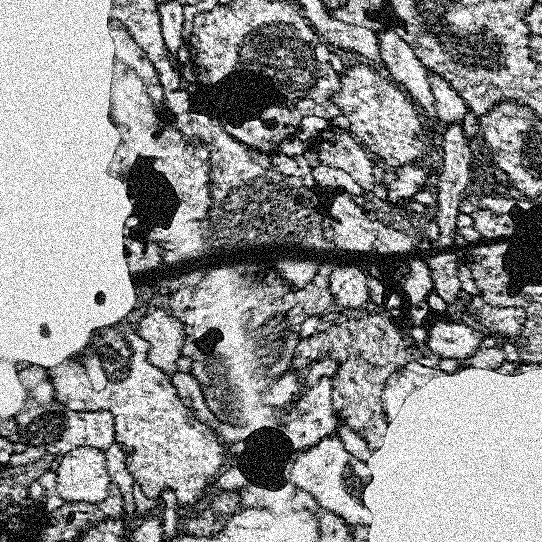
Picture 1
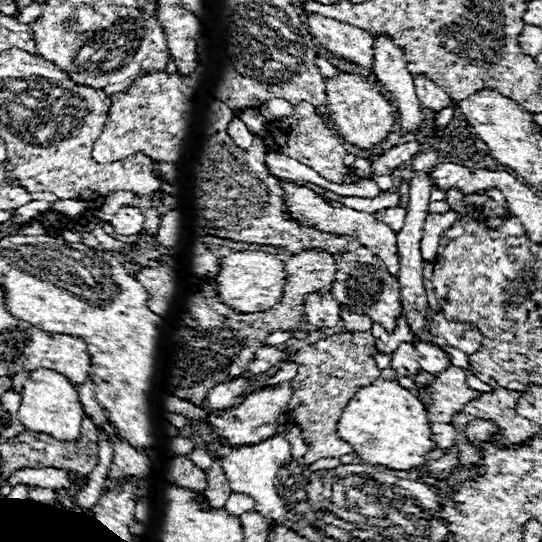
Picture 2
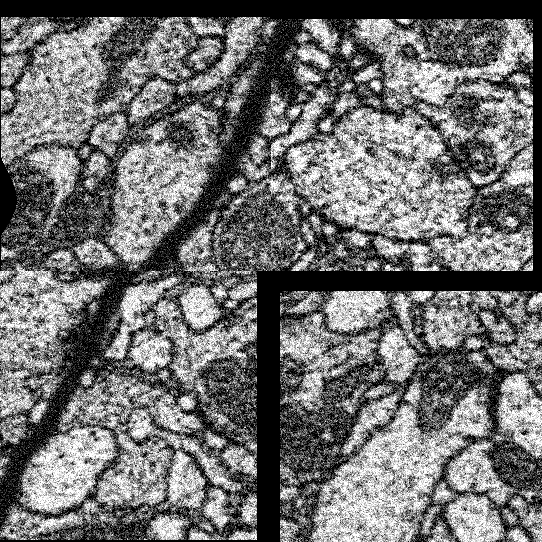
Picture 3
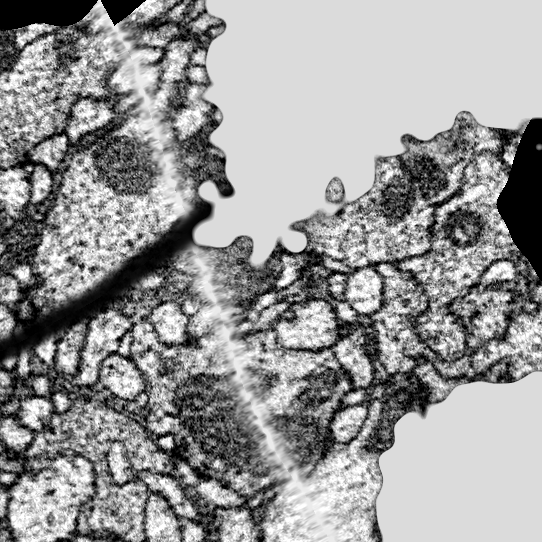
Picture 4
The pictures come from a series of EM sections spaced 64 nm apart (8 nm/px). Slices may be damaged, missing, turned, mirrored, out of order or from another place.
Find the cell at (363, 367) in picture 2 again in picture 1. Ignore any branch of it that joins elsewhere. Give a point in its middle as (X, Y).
(371, 347)

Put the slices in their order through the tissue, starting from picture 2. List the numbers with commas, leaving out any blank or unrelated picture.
2, 1, 3, 4

